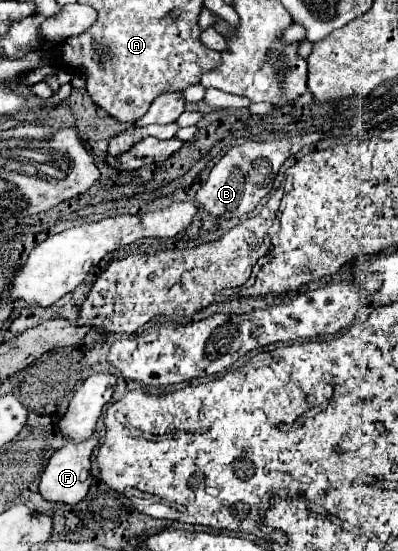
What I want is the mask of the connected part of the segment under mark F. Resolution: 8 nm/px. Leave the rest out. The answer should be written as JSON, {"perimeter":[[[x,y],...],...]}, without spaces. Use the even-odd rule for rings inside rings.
{"perimeter":[[[90,437],[90,439],[82,441],[82,443],[72,443],[72,441],[68,441],[62,449],[58,449],[58,451],[50,457],[50,461],[48,461],[48,465],[46,465],[46,469],[44,469],[42,477],[40,477],[38,493],[40,493],[46,501],[52,501],[52,503],[66,503],[66,505],[76,505],[76,503],[80,503],[80,501],[88,495],[88,489],[90,489],[90,481],[92,481],[92,479],[90,479],[92,451],[94,451],[96,445],[98,445],[96,437]]]}

